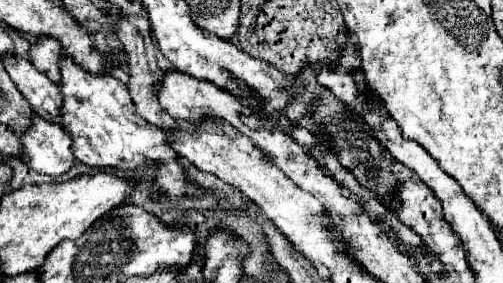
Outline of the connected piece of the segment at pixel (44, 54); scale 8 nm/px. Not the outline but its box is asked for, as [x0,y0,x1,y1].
[31,38,61,82]

